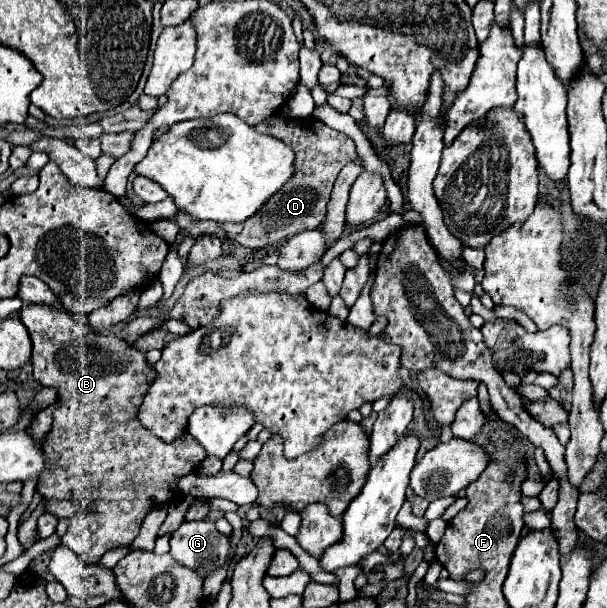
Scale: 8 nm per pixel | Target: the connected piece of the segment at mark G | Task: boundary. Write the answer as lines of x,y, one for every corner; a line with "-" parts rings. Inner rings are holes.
208,519
202,521
184,521
170,539
170,555
184,567
196,571
200,577
208,577
212,571
220,569
230,555
230,539
214,529
214,523

